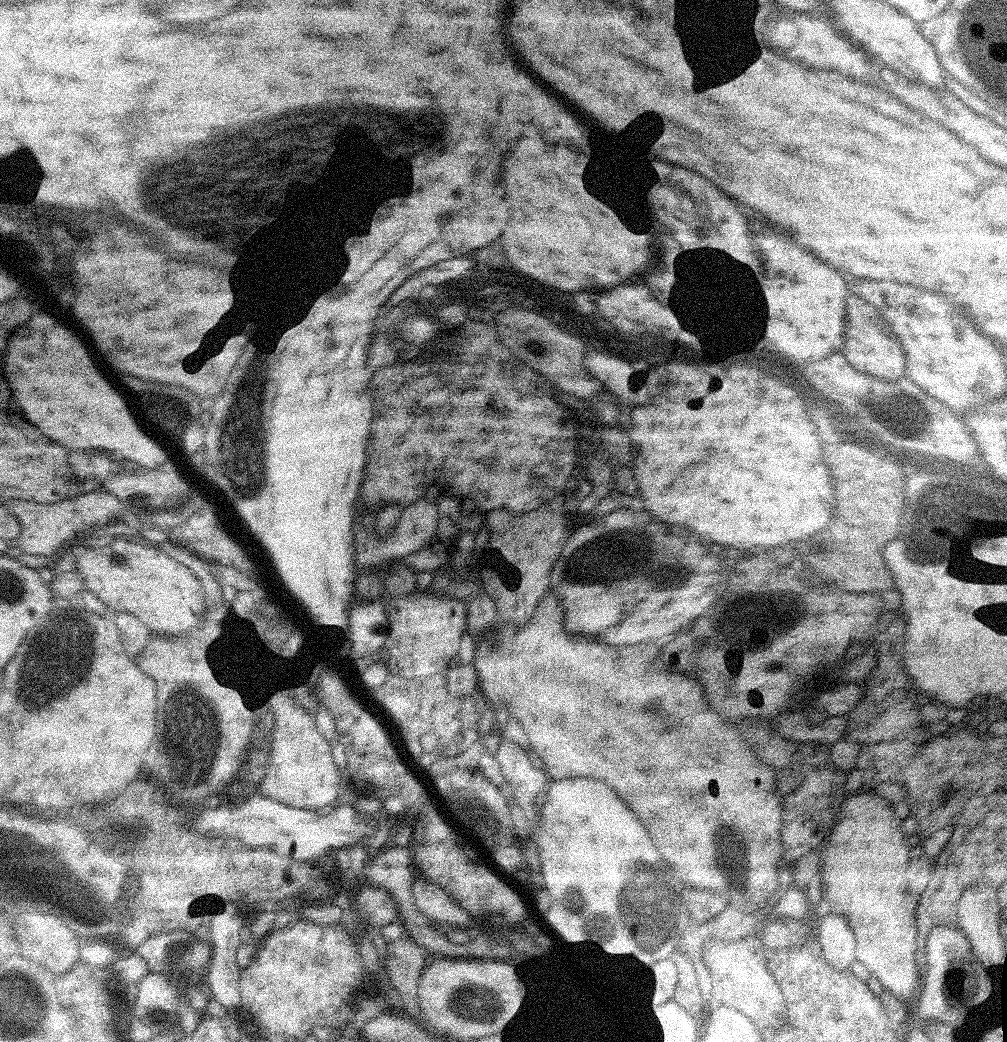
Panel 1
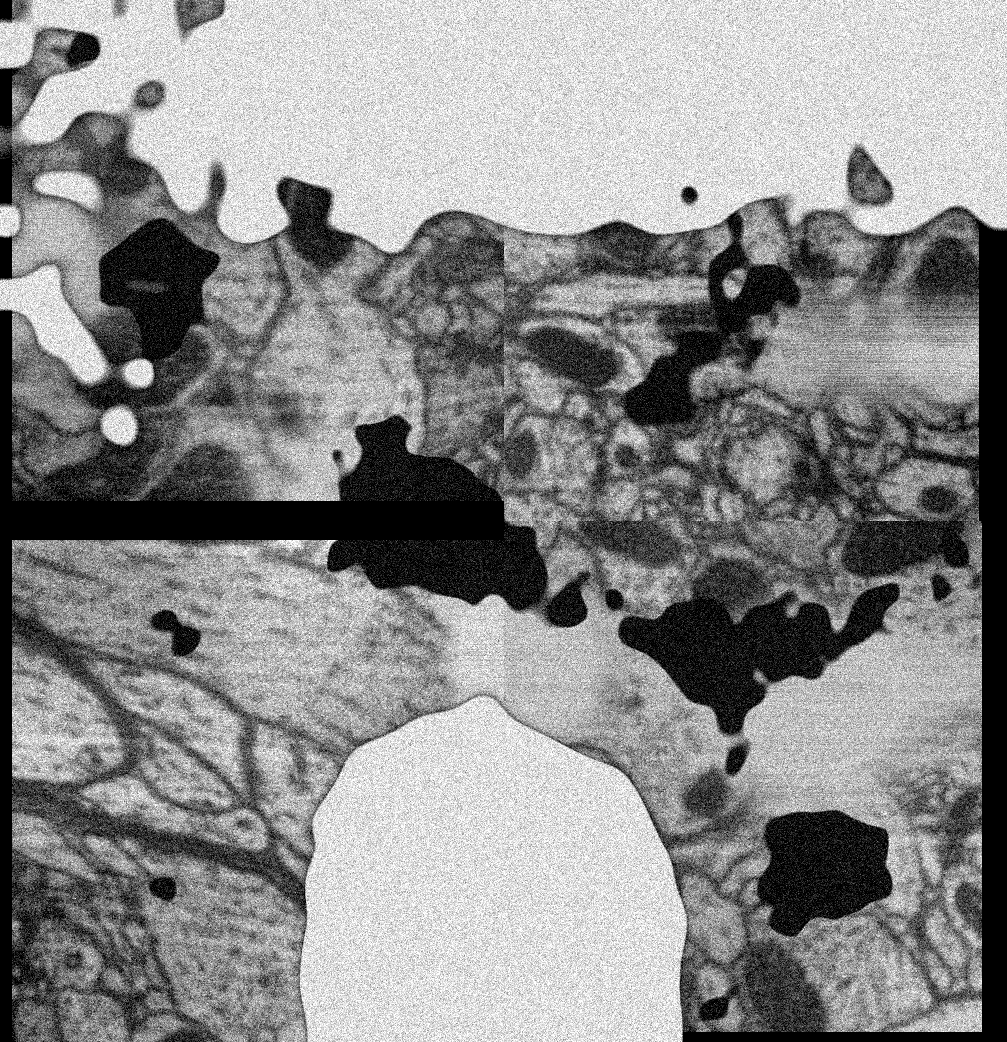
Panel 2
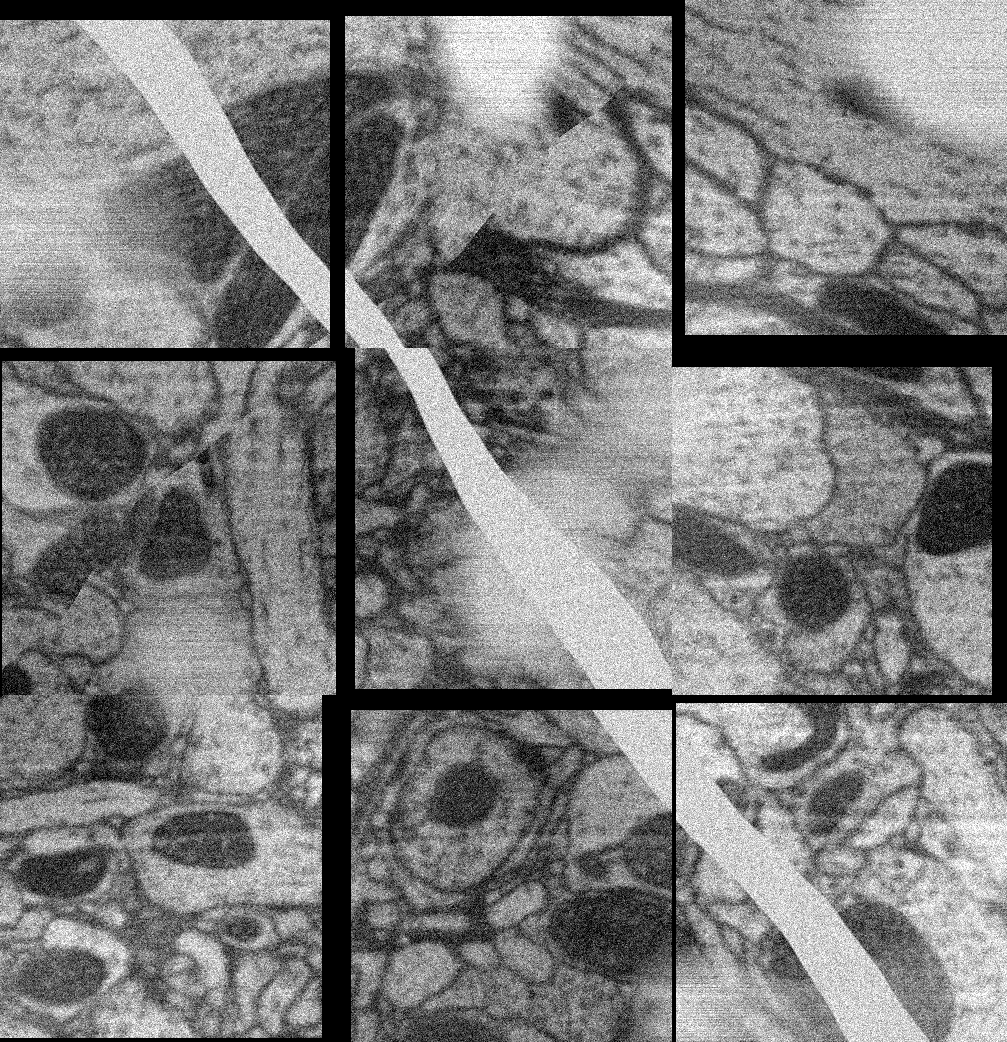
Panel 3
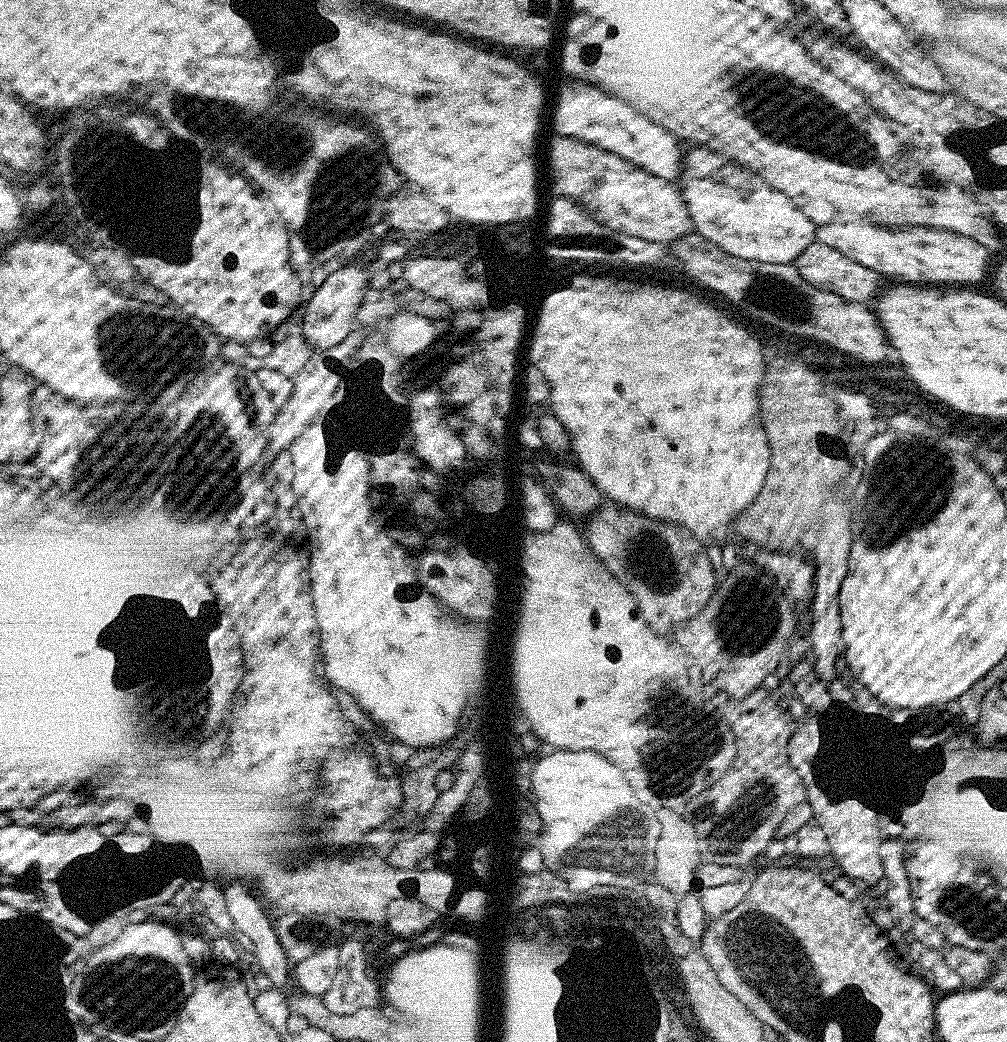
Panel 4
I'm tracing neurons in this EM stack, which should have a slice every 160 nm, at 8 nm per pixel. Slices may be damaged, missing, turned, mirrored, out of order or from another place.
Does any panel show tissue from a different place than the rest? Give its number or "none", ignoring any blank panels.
none

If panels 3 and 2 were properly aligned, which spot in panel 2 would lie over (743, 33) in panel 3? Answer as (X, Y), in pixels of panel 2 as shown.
(157, 589)

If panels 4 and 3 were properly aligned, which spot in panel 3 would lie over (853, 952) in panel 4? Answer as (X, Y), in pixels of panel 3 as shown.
(982, 937)

